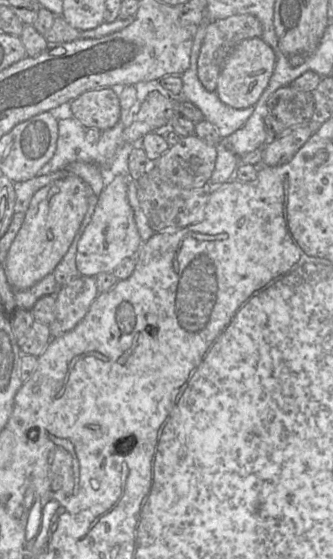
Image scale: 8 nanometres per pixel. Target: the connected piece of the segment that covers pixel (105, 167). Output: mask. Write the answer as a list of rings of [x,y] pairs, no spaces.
[[[134,85],[123,86],[118,91],[121,108],[120,119],[112,128],[102,131],[96,143],[89,143],[86,140],[86,129],[76,119],[70,117],[58,120],[56,151],[53,157],[38,171],[38,176],[62,170],[73,162],[85,162],[96,164],[103,172],[106,172],[107,179],[107,173],[109,173],[117,150],[122,144],[122,133],[124,129],[131,124],[134,118],[130,117],[129,111],[137,97],[137,90]]]

